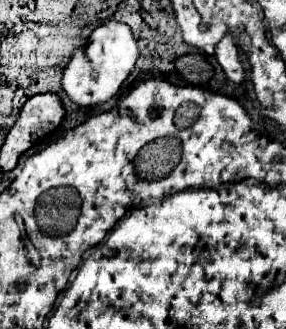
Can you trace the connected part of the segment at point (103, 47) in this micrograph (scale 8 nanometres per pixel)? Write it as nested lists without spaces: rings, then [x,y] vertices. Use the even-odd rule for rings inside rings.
[[[109,20],[91,32],[87,46],[75,52],[69,64],[65,66],[63,80],[61,80],[63,90],[79,106],[103,104],[119,92],[125,78],[131,74],[137,62],[137,56],[139,56],[139,50],[137,50],[137,42],[133,38],[131,28],[123,22]]]

